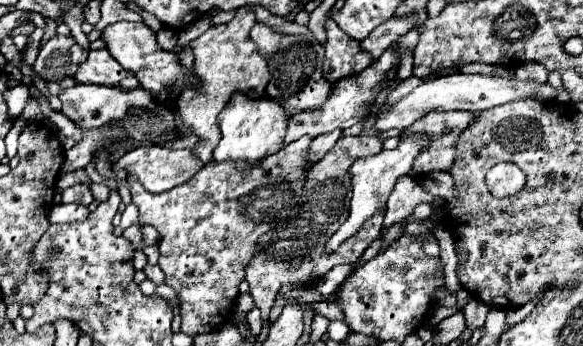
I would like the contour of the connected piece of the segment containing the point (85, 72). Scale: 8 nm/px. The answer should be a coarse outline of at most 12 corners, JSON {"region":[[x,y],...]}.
{"region":[[105,48],[91,50],[75,74],[81,84],[119,86],[131,72]]}

